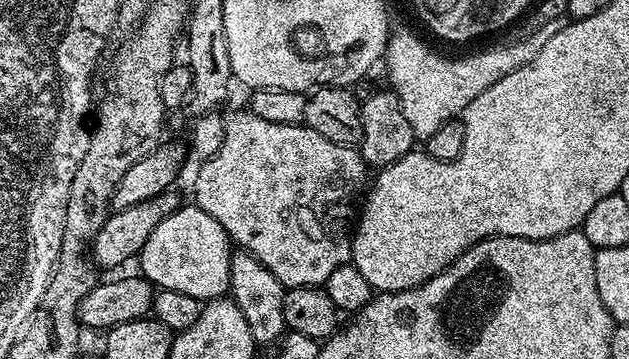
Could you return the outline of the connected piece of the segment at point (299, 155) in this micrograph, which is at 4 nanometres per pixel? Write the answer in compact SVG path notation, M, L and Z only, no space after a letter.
M251 111L243 112L225 120L226 139L222 139L218 155L199 166L195 204L206 211L206 215L218 219L228 232L228 240L243 252L254 255L254 259L258 259L258 263L262 263L262 267L266 267L266 271L288 289L323 286L332 272L349 264L352 259L354 218L369 180L369 170L360 150L351 145L330 143L330 139L318 135L318 131L303 123L266 123L266 119L258 119L258 115Z

